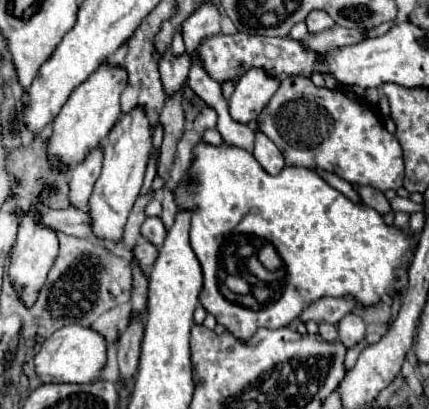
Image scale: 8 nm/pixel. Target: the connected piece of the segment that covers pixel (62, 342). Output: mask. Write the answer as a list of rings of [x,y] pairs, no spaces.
[[[65,326],[41,344],[41,350],[35,354],[35,372],[43,384],[87,384],[99,380],[105,362],[107,340],[99,332],[83,326]]]

